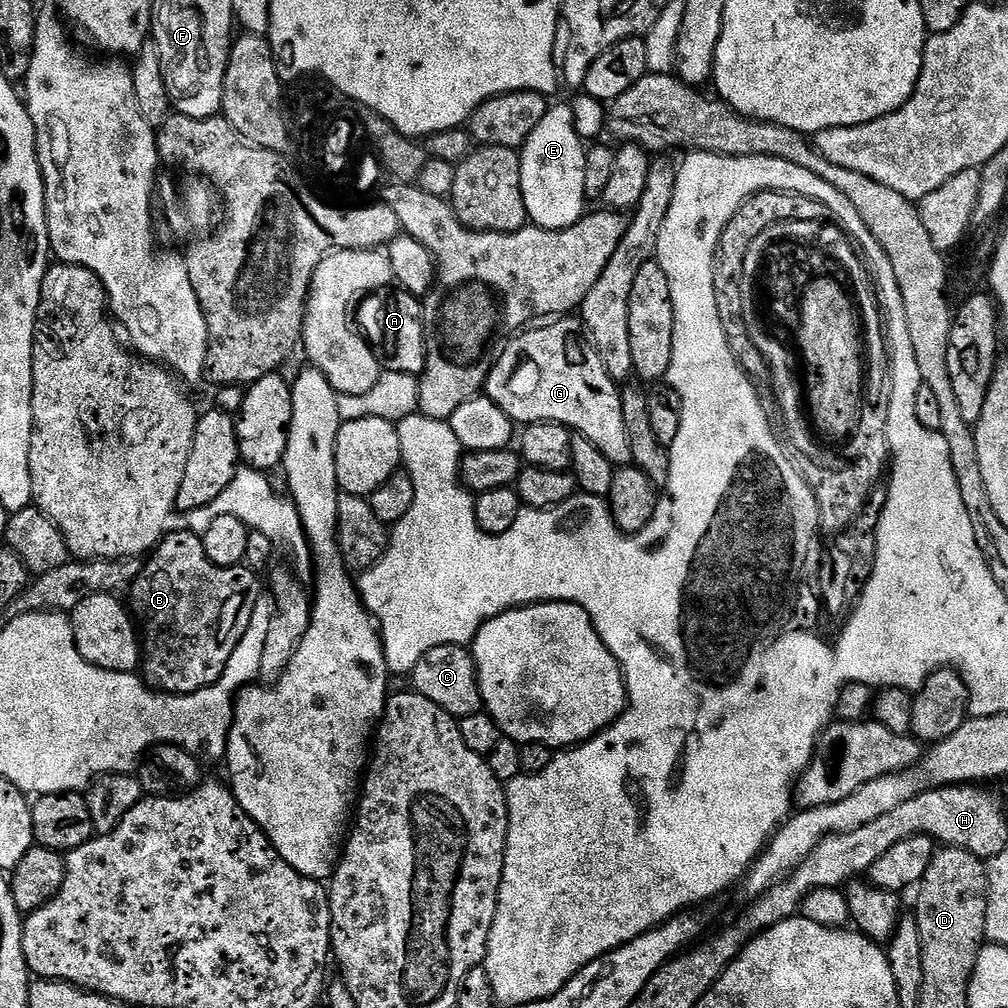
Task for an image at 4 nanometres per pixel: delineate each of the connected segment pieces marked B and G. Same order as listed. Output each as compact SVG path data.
M169 531L164 539L152 549L147 559L143 561L139 574L130 585L130 593L132 592L130 611L135 623L138 625L139 635L142 637L142 679L144 683L157 692L167 692L169 696L185 696L191 692L198 692L209 688L211 684L218 684L222 674L228 668L230 654L234 654L239 644L243 644L245 636L249 634L252 627L252 616L261 603L260 579L261 577L257 573L251 572L249 568L243 566L238 568L214 566L214 562L210 562L210 558L206 558L203 539L197 533L195 536L192 532Z
M556 318L511 337L503 345L504 353L495 357L488 375L486 395L517 425L527 426L553 420L572 429L575 435L585 436L595 448L606 454L614 466L631 465L630 434L626 434L626 422L622 419L621 389L592 347L583 323L579 319L572 319L576 318Z

